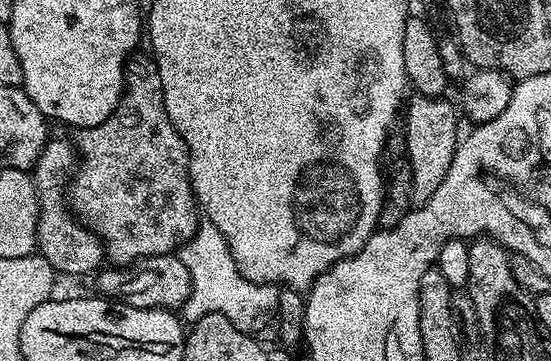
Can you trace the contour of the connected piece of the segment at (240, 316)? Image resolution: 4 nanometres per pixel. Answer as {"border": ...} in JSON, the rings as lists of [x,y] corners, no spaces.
{"border":[[[203,220],[196,229],[191,241],[179,251],[180,260],[190,269],[191,293],[182,308],[183,318],[190,323],[196,322],[208,312],[222,313],[240,330],[251,328],[268,311],[273,312],[280,299],[279,286],[271,283],[250,282],[237,267],[230,253],[230,247],[217,226]]]}

